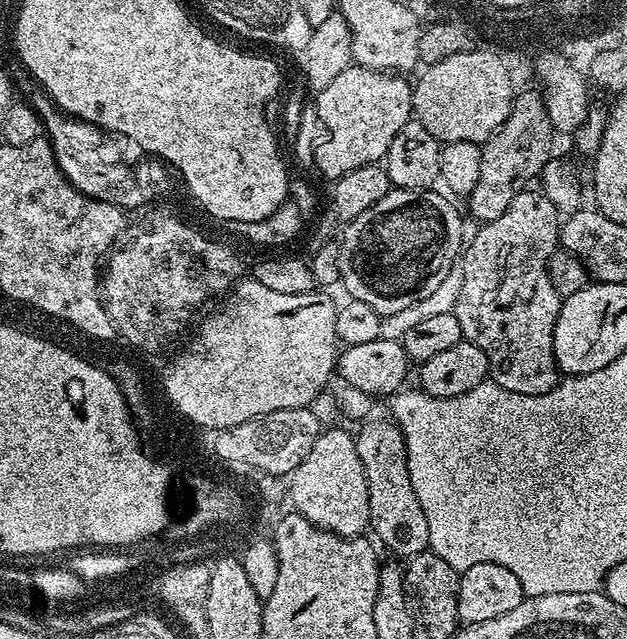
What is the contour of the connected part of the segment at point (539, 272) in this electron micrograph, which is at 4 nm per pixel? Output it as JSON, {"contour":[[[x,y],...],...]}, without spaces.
{"contour":[[[526,189],[517,194],[515,201],[511,201],[495,221],[478,226],[475,241],[464,244],[459,259],[463,269],[463,289],[459,289],[459,301],[451,312],[459,321],[462,336],[487,353],[492,382],[520,395],[542,395],[559,386],[553,338],[563,297],[551,283],[549,262],[559,250],[563,215],[540,190],[533,190]]]}

